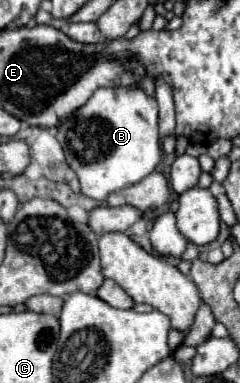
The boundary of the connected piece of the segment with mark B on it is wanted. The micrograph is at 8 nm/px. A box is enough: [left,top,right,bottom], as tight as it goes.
[56,86,160,202]

